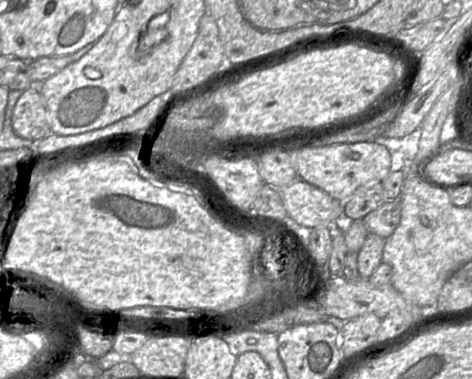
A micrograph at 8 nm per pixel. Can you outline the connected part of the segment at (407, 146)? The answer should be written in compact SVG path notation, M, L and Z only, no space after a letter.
M419 126L410 134L402 138L391 138L379 136L374 142L385 146L391 156L391 171L404 170L405 177L407 168L413 163L418 152L418 144L422 135L422 128Z

